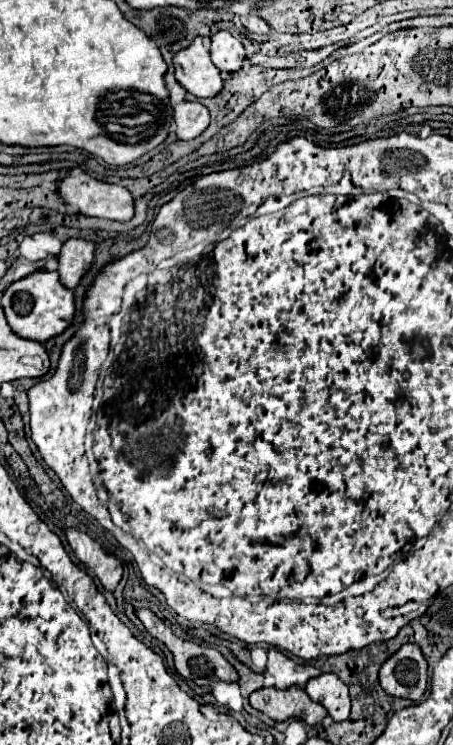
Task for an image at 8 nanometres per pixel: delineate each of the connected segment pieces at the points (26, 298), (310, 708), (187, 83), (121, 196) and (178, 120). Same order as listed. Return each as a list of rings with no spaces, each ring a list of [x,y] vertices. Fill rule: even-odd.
[[[37,270],[21,280],[15,280],[5,288],[1,298],[1,308],[5,312],[9,326],[17,336],[45,342],[51,336],[61,334],[71,324],[75,314],[75,300],[73,300],[73,292],[61,286],[57,272]]]
[[[259,688],[251,692],[249,702],[255,710],[267,714],[277,722],[283,722],[287,718],[299,718],[313,726],[327,716],[327,710],[321,704],[313,702],[303,688]]]
[[[195,36],[187,48],[173,54],[173,66],[177,82],[197,98],[215,96],[223,88],[219,68],[211,62],[201,36]]]
[[[73,168],[59,180],[59,198],[77,214],[127,222],[133,216],[133,198],[127,188],[99,182]]]
[[[185,100],[173,106],[175,134],[179,140],[193,140],[209,126],[209,110],[197,100]]]

